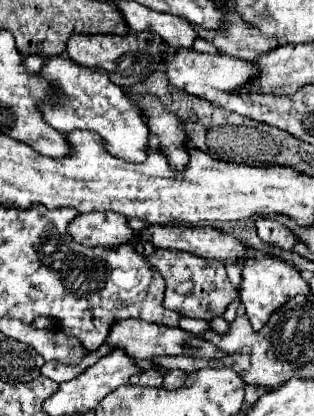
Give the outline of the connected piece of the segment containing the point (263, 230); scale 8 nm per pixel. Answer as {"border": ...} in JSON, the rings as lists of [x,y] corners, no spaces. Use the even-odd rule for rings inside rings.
{"border":[[[258,218],[256,220],[256,230],[258,230],[258,236],[264,242],[280,246],[284,250],[292,250],[294,244],[298,242],[296,236],[292,236],[290,228],[286,228],[284,224],[280,224],[280,222],[272,220],[272,218]]]}

